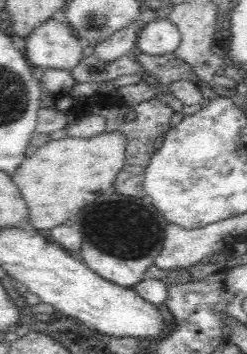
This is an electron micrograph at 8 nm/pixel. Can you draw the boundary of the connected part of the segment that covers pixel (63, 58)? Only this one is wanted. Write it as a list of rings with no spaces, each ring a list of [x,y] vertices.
[[[52,18],[35,27],[20,45],[37,73],[49,67],[71,71],[83,58],[83,46],[76,34]]]

